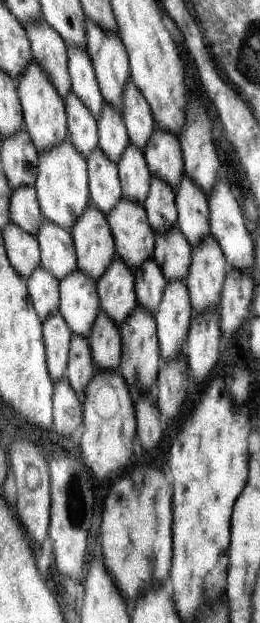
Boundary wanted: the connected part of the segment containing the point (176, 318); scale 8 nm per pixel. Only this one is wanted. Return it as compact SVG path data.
M184 281L167 283L154 314L162 362L168 363L184 351L193 308Z

